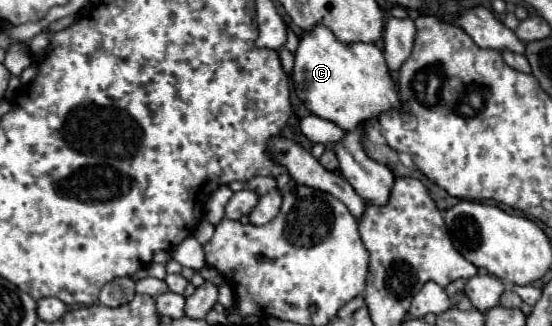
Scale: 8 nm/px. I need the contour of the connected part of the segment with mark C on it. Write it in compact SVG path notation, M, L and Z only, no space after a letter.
M317 23L299 39L293 65L293 87L305 107L323 119L341 125L343 131L355 129L363 121L401 105L397 85L393 83L383 51L373 43L339 43L331 29Z

